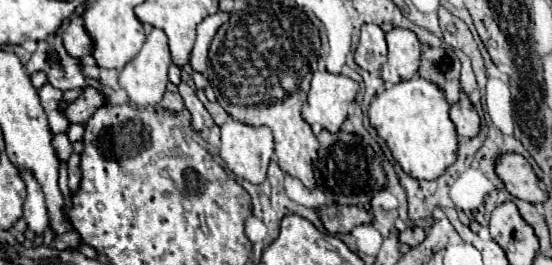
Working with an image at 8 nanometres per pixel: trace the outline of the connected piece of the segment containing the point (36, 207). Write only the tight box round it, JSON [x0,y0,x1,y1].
[22,171,48,235]

